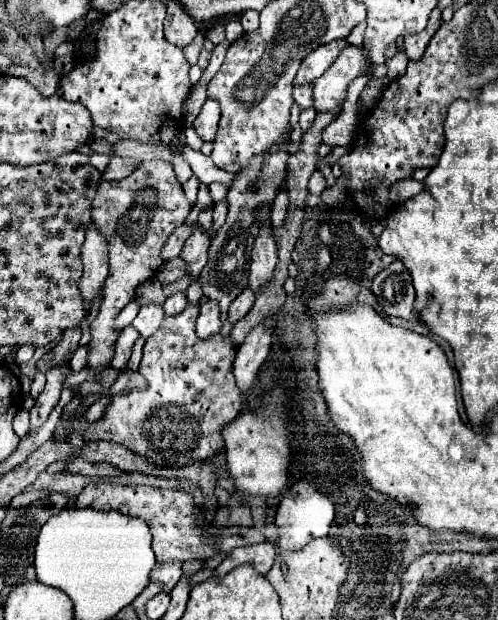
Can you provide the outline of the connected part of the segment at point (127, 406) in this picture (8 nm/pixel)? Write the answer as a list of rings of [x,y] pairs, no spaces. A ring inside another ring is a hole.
[[[199,304],[187,306],[181,314],[169,316],[161,322],[159,330],[147,340],[143,348],[143,360],[139,372],[147,376],[147,390],[131,390],[125,396],[113,396],[103,418],[97,424],[87,426],[83,440],[109,440],[127,446],[135,454],[147,456],[151,462],[161,466],[187,466],[195,460],[207,460],[223,448],[221,430],[227,422],[235,420],[239,414],[239,392],[233,378],[233,358],[235,344],[231,338],[213,334],[209,340],[199,340],[195,336],[195,320],[199,316]]]

